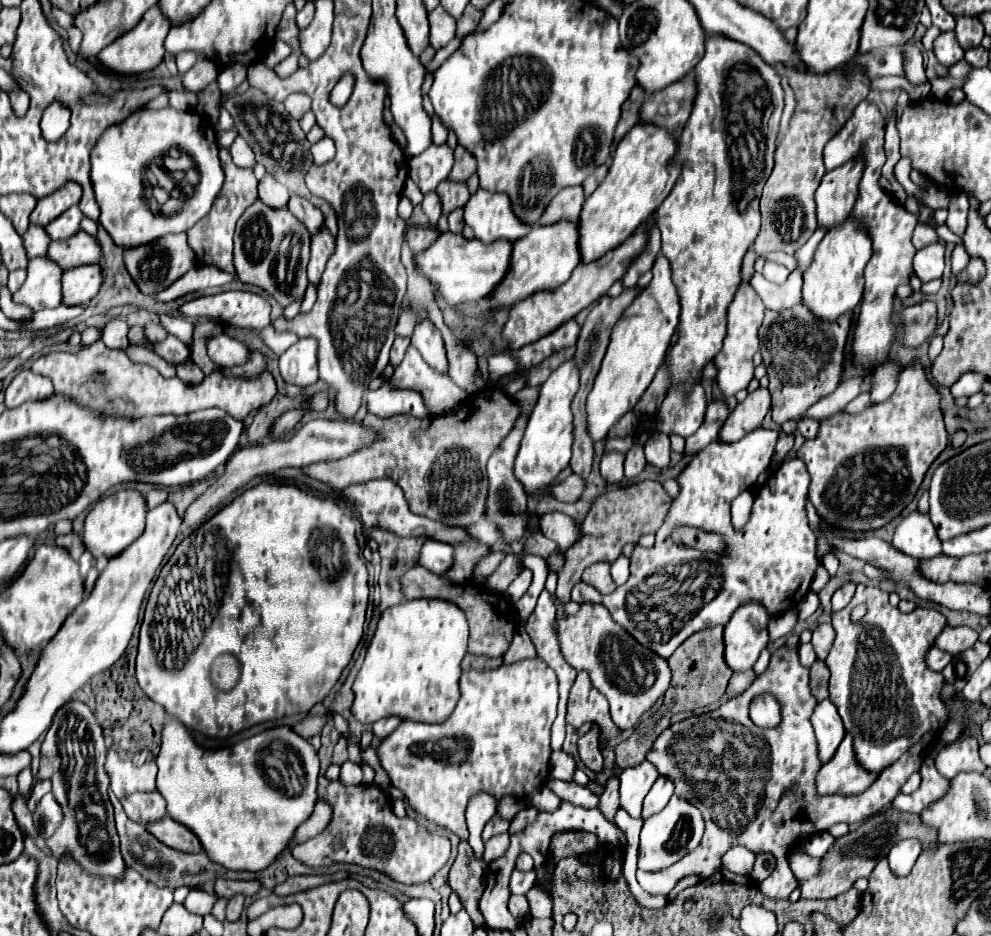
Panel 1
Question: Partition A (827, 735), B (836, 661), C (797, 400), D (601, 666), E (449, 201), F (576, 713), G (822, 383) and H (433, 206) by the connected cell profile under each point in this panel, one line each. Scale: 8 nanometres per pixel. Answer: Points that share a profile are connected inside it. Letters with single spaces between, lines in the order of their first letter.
A
B
C G
D
E
F
H

